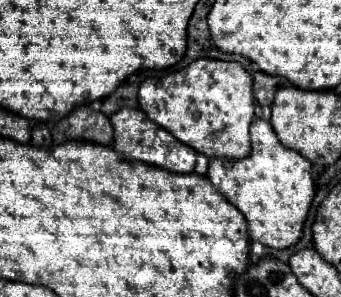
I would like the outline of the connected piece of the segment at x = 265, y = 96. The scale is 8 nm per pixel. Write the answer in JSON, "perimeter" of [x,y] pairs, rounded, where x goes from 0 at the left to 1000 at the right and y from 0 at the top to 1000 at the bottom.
{"perimeter":[[[751,242],[745,256],[745,323],[768,357],[792,357],[804,337],[804,316],[827,290],[827,269],[809,256],[786,256],[774,242]]]}

